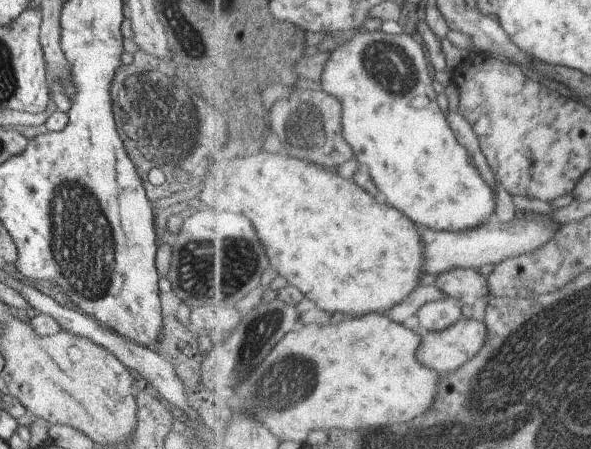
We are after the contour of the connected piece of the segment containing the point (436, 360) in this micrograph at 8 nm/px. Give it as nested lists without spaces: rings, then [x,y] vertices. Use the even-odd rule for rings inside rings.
[[[461,319],[458,323],[451,325],[441,332],[429,332],[423,336],[423,343],[419,348],[420,361],[435,370],[442,376],[454,375],[456,371],[466,365],[473,357],[483,349],[487,343],[488,328],[485,322],[476,319]]]

